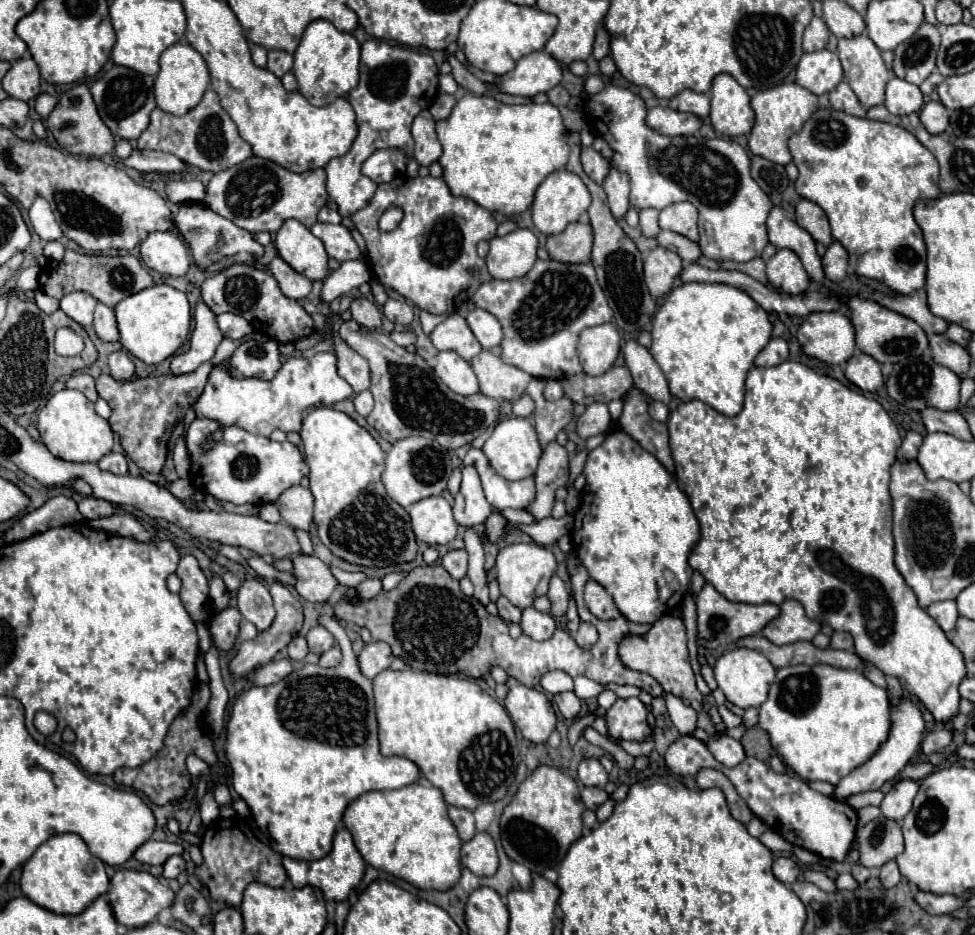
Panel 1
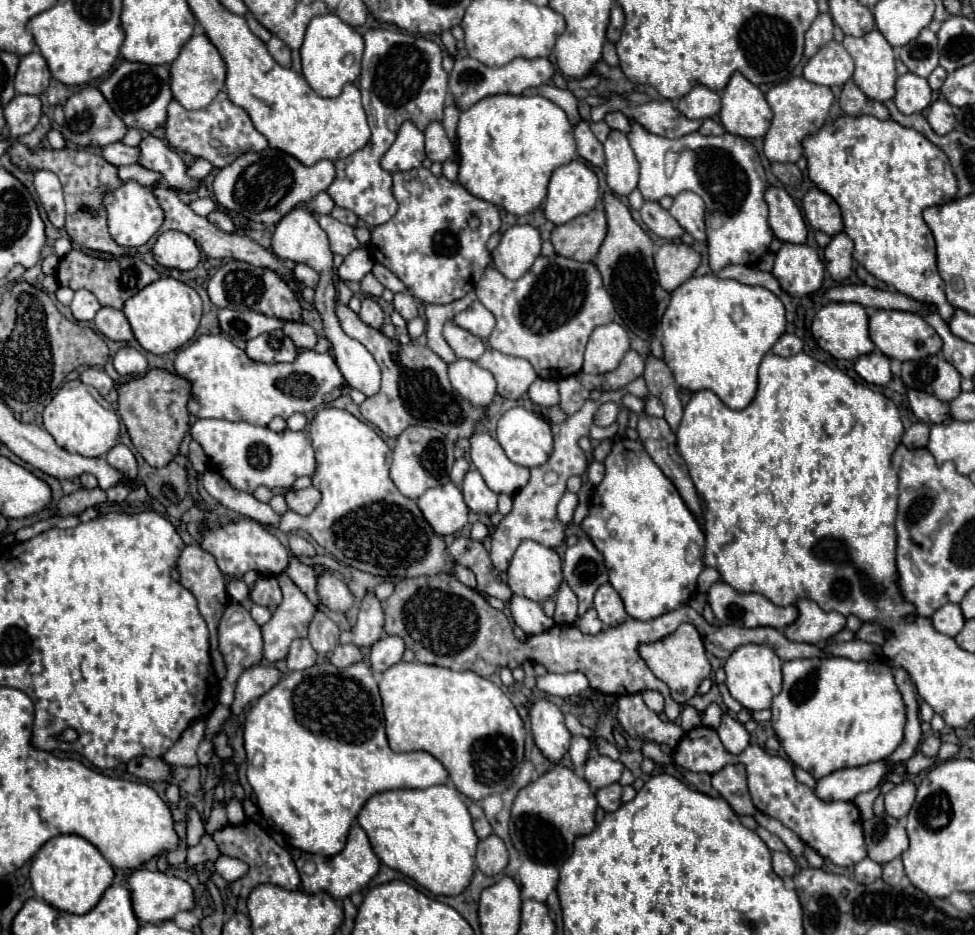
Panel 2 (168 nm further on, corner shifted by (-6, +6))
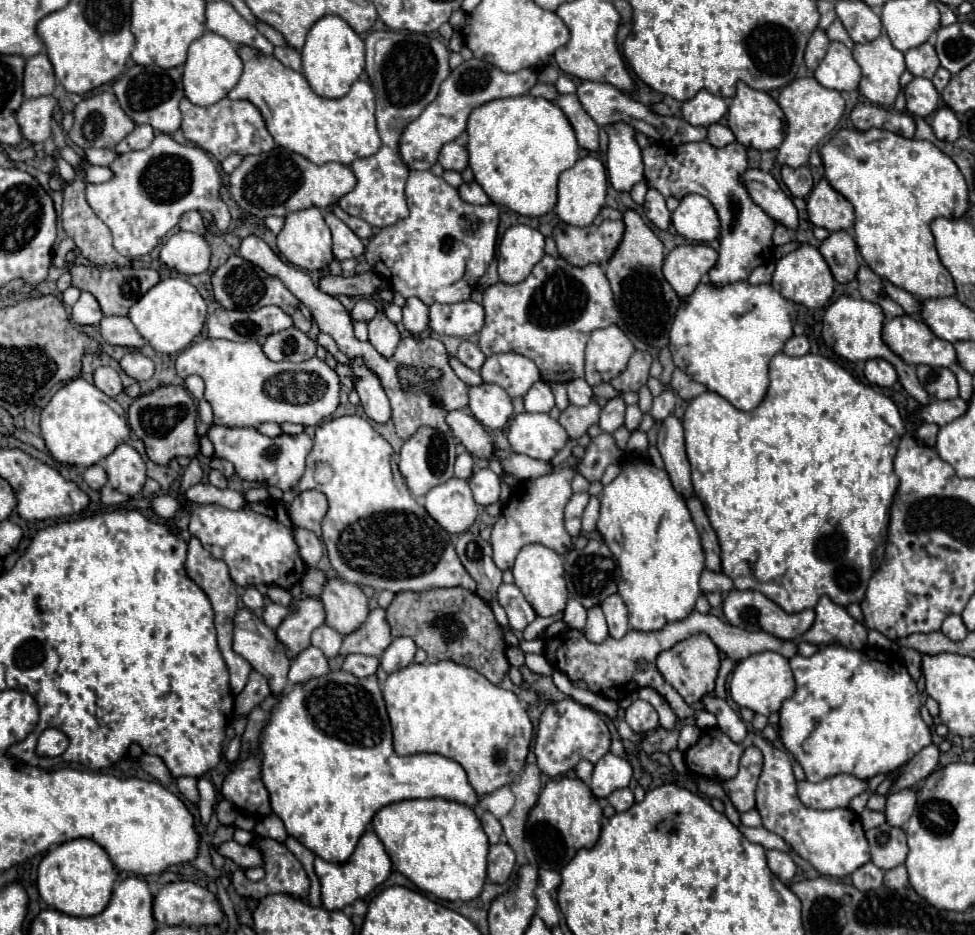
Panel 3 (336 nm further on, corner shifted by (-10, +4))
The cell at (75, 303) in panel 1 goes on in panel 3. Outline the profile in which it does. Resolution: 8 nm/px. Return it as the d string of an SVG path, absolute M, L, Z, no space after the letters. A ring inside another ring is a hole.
M82 292L78 302L72 306L72 320L82 326L86 326L86 324L98 326L102 318L104 318L104 314L100 310L98 300L90 292Z

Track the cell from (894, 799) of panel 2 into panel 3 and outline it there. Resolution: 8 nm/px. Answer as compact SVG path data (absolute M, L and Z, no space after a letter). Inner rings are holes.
M914 790L894 792L894 796L886 798L886 810L884 810L886 822L890 826L902 828L914 812L914 804L916 804L916 792Z

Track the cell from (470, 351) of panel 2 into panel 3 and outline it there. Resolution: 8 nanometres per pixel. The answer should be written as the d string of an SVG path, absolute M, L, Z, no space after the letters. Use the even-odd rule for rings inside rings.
M462 342L456 356L458 356L458 360L460 360L464 366L468 366L468 368L472 368L472 370L482 368L482 364L484 364L484 360L486 360L486 356L482 354L482 350L480 350L476 344L472 344L472 342Z

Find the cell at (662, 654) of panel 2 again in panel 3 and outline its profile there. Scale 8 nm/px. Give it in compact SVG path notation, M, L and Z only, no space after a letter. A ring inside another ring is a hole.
M698 634L698 636L690 636L690 640L682 640L682 644L676 644L674 648L662 652L662 656L658 656L656 664L658 664L658 670L662 672L664 680L670 686L674 686L686 703L692 706L692 704L698 704L704 694L714 692L714 682L716 682L716 676L720 670L720 656L718 656L716 644L706 634Z

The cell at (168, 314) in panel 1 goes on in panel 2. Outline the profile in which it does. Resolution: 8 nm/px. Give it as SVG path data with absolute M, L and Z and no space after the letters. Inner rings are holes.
M170 276L160 278L124 302L124 314L132 326L134 338L152 354L168 354L184 346L196 334L202 316L202 300L194 288Z

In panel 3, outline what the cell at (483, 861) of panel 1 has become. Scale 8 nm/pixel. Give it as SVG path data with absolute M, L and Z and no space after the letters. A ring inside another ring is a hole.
M498 842L490 846L490 854L488 854L488 878L494 884L504 884L512 870L514 870L514 850L506 844L506 842Z

